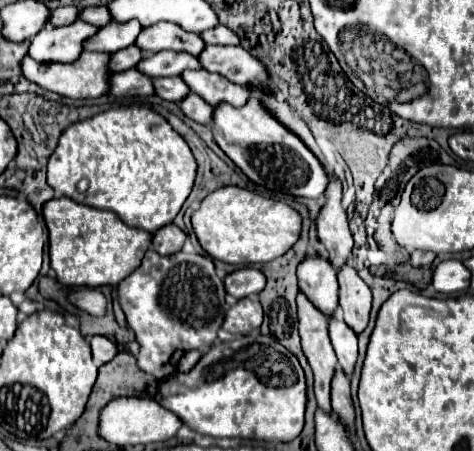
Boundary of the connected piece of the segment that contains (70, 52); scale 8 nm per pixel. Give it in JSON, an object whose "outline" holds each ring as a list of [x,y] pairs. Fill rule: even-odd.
{"outline":[[[81,20],[69,26],[41,30],[29,46],[29,56],[37,62],[75,62],[83,52],[85,38],[93,34],[97,34],[97,26]]]}

